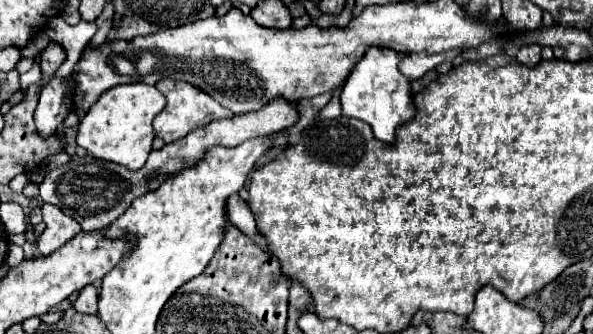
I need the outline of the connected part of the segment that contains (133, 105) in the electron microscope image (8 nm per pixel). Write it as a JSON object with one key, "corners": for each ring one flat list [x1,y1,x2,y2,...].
{"corners":[[146,83,132,85,116,85,108,89,100,99,90,107,90,111,82,117,78,125,78,145,84,147,92,157,106,159,112,163,120,163,128,169,144,167,154,141,152,119,166,105,166,97,154,87]]}

